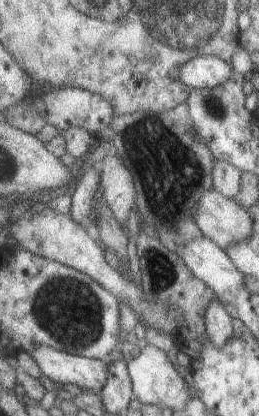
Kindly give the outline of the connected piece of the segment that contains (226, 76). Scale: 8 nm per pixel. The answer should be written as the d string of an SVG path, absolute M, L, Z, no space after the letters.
M201 56L183 66L181 77L188 87L216 88L225 85L235 75L230 62L219 56Z

